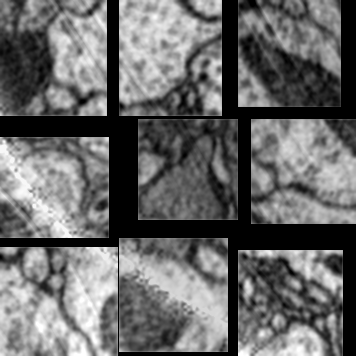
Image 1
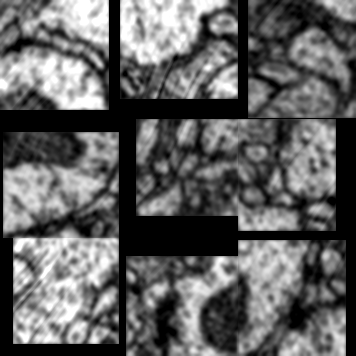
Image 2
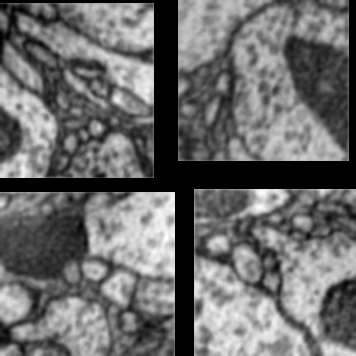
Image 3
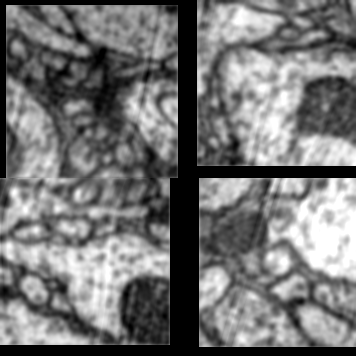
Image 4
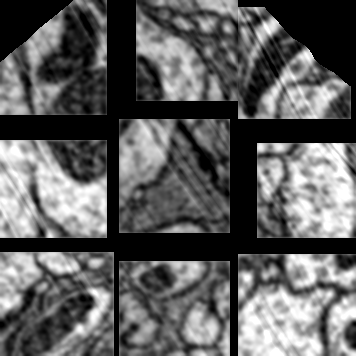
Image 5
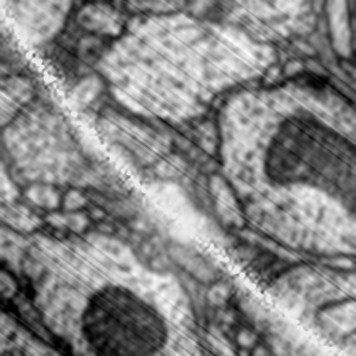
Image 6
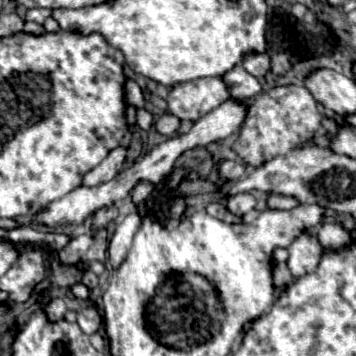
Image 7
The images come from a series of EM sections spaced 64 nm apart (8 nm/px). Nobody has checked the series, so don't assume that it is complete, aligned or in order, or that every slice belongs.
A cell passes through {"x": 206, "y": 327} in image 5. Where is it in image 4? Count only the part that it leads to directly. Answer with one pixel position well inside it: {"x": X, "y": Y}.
{"x": 296, "y": 287}

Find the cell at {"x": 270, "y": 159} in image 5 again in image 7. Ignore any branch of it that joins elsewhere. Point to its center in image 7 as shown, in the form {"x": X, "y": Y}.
{"x": 103, "y": 173}

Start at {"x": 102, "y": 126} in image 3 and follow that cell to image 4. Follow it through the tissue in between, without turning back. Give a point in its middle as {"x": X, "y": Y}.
{"x": 124, "y": 155}

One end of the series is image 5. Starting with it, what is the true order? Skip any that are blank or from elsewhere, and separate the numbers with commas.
5, 1, 3, 7, 4, 6, 2

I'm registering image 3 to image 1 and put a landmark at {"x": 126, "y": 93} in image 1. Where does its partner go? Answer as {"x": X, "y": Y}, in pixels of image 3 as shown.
{"x": 152, "y": 271}

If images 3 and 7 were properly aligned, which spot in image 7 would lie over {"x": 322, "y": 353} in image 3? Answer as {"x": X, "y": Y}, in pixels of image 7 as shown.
{"x": 226, "y": 352}

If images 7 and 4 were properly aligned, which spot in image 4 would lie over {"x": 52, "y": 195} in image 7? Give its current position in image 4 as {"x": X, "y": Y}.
{"x": 110, "y": 47}

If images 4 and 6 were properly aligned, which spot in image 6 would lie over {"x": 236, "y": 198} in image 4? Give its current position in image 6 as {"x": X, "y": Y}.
{"x": 46, "y": 28}

